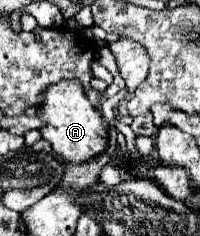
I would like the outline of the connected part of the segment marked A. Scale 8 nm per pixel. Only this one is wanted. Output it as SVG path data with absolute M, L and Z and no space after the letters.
M61 80L43 90L43 102L37 106L37 116L45 122L39 130L41 138L47 140L57 156L71 164L87 162L99 156L107 146L107 124L99 112L89 104L85 88L77 80Z

